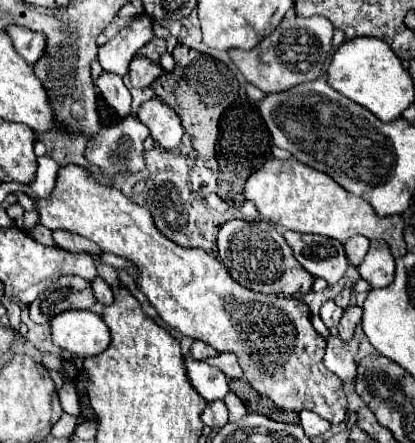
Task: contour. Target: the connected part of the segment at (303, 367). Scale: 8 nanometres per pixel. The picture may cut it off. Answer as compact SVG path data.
M73 163L61 167L51 197L47 200L34 199L34 201L39 215L39 224L49 227L51 231L65 229L81 237L87 237L93 243L97 243L101 251L119 255L129 263L133 263L139 271L135 283L139 291L157 309L159 317L167 325L177 329L181 335L201 339L211 347L215 347L217 351L233 351L237 355L237 361L243 369L247 383L261 395L267 395L279 409L285 409L285 411L309 409L333 425L343 423L347 419L347 397L343 391L343 383L337 375L333 375L323 365L325 339L313 329L309 319L309 307L305 309L305 303L301 299L263 295L241 287L229 275L223 261L207 255L203 249L183 247L173 243L165 235L161 235L147 207L137 205L131 197L123 195L115 187L101 185L85 167L79 167Z

